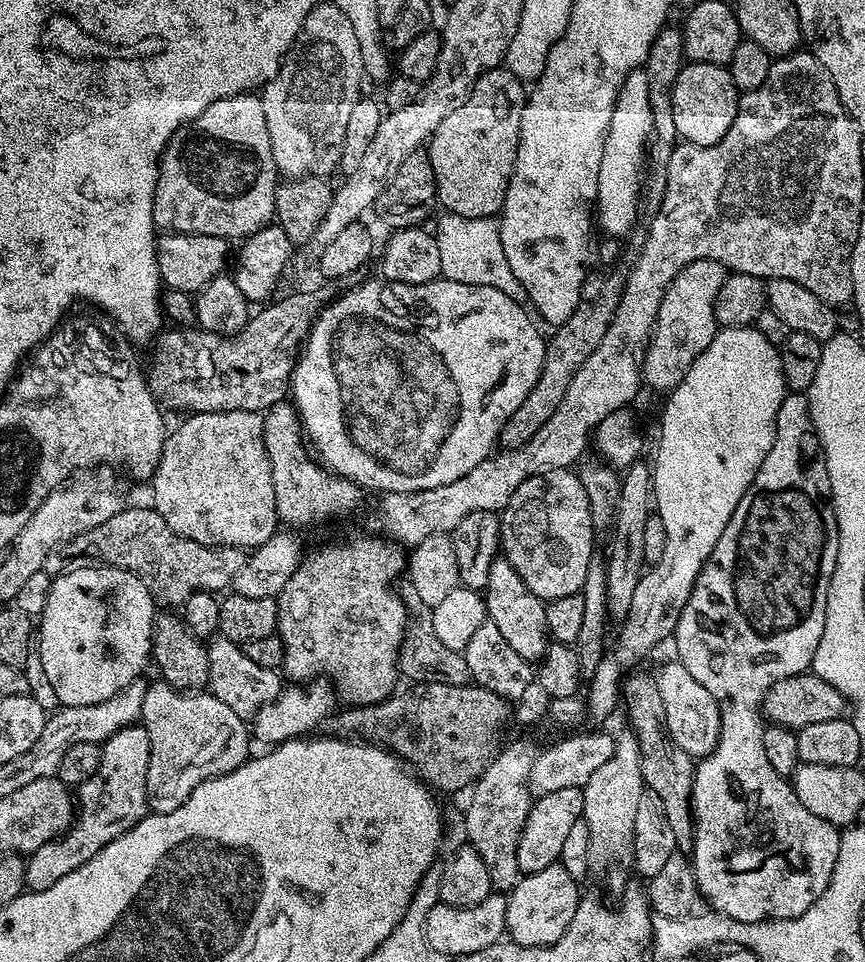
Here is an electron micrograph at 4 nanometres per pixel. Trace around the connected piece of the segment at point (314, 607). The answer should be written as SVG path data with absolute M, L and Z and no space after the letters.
M387 538L379 539L324 544L317 552L309 556L307 553L275 597L278 606L275 635L280 637L284 647L283 675L287 679L289 676L292 682L327 678L335 684L337 697L352 706L385 700L397 691L396 679L402 676L400 647L408 629L408 611L403 595L392 589L392 583L405 575L406 552Z

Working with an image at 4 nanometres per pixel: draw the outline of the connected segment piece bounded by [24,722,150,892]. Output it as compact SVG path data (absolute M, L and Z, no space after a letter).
M143 723L131 724L129 728L118 730L104 741L100 749L100 765L94 774L78 788L78 807L72 824L58 840L38 846L38 850L27 853L25 889L30 892L50 890L54 882L78 870L98 850L102 850L114 838L126 834L138 821L149 815L148 791L146 790L146 770L150 766L150 738Z

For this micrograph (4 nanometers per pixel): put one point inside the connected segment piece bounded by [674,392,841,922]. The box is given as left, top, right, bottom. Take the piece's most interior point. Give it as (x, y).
(755, 616)

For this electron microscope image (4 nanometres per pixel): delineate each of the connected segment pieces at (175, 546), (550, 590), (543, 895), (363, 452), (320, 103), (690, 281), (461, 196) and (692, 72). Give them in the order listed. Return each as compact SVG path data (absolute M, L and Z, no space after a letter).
M126 506L114 514L114 518L102 522L102 526L94 526L94 530L86 530L86 534L78 534L58 546L46 558L44 570L55 578L61 572L73 572L79 568L121 568L139 578L157 601L165 600L168 604L182 606L186 598L195 592L220 594L231 589L238 570L242 570L247 561L248 552L243 548L215 548L178 535L170 530L170 526L166 526L162 514L158 514L151 506Z
M559 468L546 474L531 476L510 498L510 502L502 510L500 521L500 543L502 556L522 574L522 580L538 599L545 602L554 598L564 598L566 594L580 592L586 581L586 568L594 551L592 545L592 515L590 514L590 498L586 498L586 490L582 486L579 475L567 468Z
M559 862L538 870L538 874L521 875L520 881L507 893L507 935L511 943L524 946L550 946L566 934L566 926L574 918L582 899L581 885Z
M383 278L375 279L365 279L349 287L347 289L349 292L341 291L336 299L316 316L312 329L308 331L308 339L304 341L304 346L300 350L296 369L292 371L291 403L300 413L307 443L314 449L319 463L329 472L345 476L347 480L352 480L363 489L377 488L377 493L380 494L417 492L449 484L457 478L462 478L462 474L470 474L470 470L474 470L478 462L493 455L502 426L506 426L510 414L514 414L514 410L518 410L518 406L526 402L526 394L534 390L534 382L538 382L538 374L542 374L545 337L543 335L540 337L540 332L536 329L537 321L524 313L525 305L502 294L502 290L494 286L474 286L443 278L425 284L403 284Z
M321 2L314 6L314 10L306 14L306 22L302 22L302 30L292 49L281 60L278 74L262 89L266 130L270 130L270 146L274 150L276 171L281 177L328 178L332 171L335 173L339 169L346 126L350 113L354 111L354 102L358 102L362 95L360 80L364 79L362 50L358 50L358 37L354 34L354 26L350 26L350 18L346 18L346 14L342 14L334 2Z
M713 260L690 262L670 282L665 290L662 302L658 306L658 318L652 327L652 337L648 339L648 349L644 352L644 370L642 380L645 385L657 388L661 394L667 394L678 387L686 370L694 366L694 358L710 346L716 337L718 325L714 314L714 302L722 290L726 275L723 264Z
M501 66L499 68L491 68L489 72L484 72L474 82L474 86L470 90L470 94L466 98L466 102L462 102L462 106L458 106L458 110L454 110L454 114L448 115L442 123L439 124L438 130L434 130L434 134L428 140L426 151L430 158L430 166L434 170L434 178L436 179L436 198L439 207L445 213L453 212L462 218L484 218L486 216L495 217L501 211L506 202L506 190L508 183L512 177L512 171L516 165L516 155L518 154L518 146L520 145L520 127L522 126L522 110L524 109L524 101L526 99L525 85L514 74L510 74L508 69Z
M685 63L674 82L672 109L676 135L681 141L697 144L703 148L714 146L726 138L726 130L734 126L734 114L740 105L741 93L734 86L727 67L723 64Z

